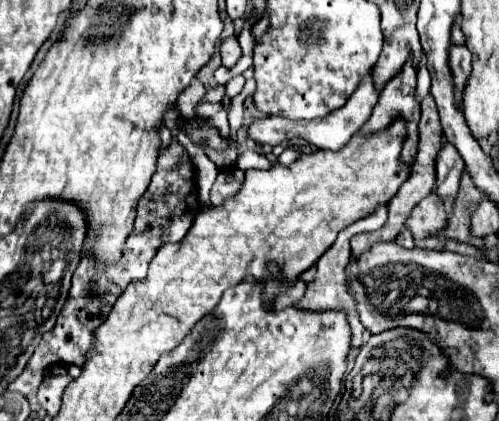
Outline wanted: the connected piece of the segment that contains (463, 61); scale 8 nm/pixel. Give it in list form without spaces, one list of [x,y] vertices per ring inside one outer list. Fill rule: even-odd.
[[[465,45],[451,47],[451,71],[455,73],[455,101],[459,101],[459,109],[461,109],[461,101],[463,101],[463,89],[467,85],[467,77],[471,73],[471,53]]]

